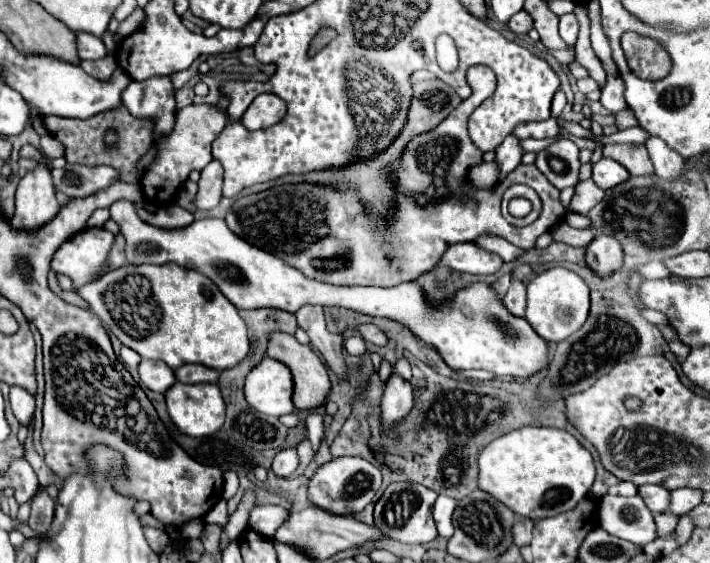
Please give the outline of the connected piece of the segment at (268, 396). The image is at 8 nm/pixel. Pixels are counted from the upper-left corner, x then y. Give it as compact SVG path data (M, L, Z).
M264 357L262 363L248 373L244 387L246 401L256 411L280 417L280 422L288 428L298 425L297 417L288 414L294 411L292 391L294 391L294 381L290 369L272 357Z

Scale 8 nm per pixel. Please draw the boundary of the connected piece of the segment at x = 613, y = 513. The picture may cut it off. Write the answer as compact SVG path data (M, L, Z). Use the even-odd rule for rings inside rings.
M604 495L598 503L598 525L606 531L612 533L614 537L632 541L636 545L646 545L650 541L656 539L656 523L654 523L654 515L652 511L648 511L648 507L644 505L642 497L634 495L634 497L612 497L612 495Z

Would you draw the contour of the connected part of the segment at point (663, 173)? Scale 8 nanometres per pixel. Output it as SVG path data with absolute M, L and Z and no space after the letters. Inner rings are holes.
M650 137L646 141L646 147L648 147L648 153L650 153L650 159L654 163L654 169L656 169L656 175L664 181L676 181L684 175L684 159L672 151L662 139L658 137Z

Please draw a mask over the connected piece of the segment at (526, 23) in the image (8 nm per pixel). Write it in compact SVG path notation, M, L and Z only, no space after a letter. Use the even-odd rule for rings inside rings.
M520 11L520 13L516 13L516 15L508 21L508 27L510 27L514 33L528 33L528 31L534 27L534 21L532 21L532 17L530 17L526 11Z

